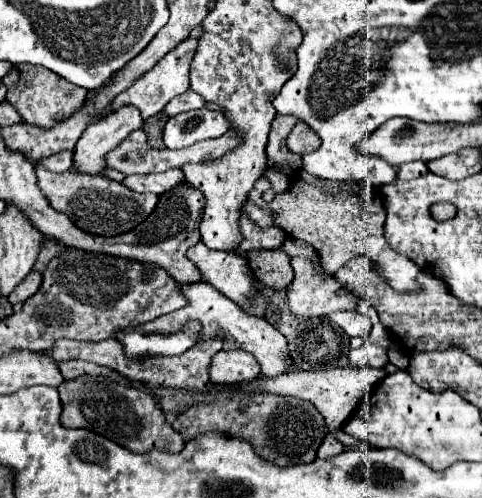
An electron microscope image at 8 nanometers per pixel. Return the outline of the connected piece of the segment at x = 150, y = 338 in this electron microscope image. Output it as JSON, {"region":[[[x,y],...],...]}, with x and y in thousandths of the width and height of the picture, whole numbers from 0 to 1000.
{"region":[[[388,645],[388,657],[376,661],[367,673],[334,673],[334,669],[288,669],[272,665],[251,673],[259,689],[259,705],[272,717],[301,717],[301,713],[371,713],[396,701],[417,669],[413,645]]]}

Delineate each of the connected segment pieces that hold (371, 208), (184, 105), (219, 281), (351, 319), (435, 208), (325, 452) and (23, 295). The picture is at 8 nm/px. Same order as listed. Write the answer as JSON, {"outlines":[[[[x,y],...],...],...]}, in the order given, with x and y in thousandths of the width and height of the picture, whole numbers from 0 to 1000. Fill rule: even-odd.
{"outlines":[[[[550,351],[537,355],[525,371],[525,380],[517,384],[517,400],[529,404],[546,420],[579,428],[575,444],[579,444],[583,460],[595,464],[600,476],[624,480],[624,484],[666,484],[666,500],[658,508],[662,508],[666,528],[678,548],[691,552],[724,520],[732,520],[741,512],[757,512],[782,540],[782,552],[790,560],[799,560],[799,568],[807,568],[824,588],[861,588],[873,580],[873,572],[865,564],[865,552],[873,548],[873,540],[861,528],[853,528],[853,520],[844,520],[840,512],[820,508],[795,472],[799,416],[795,416],[786,380],[761,376],[761,392],[757,392],[757,384],[737,392],[737,388],[716,384],[703,363],[683,363],[662,376],[662,371],[633,367],[616,351],[604,359],[604,371],[595,384],[575,388],[571,400],[562,408],[554,408],[554,404],[546,404],[541,392],[558,376],[562,376],[562,367],[554,363],[554,355]]],[[[388,179],[380,191],[367,191],[363,199],[355,199],[355,203],[346,207],[342,227],[346,227],[351,235],[359,235],[359,231],[380,227],[380,223],[421,219],[421,215],[425,215],[425,207],[429,207],[429,203],[425,203],[413,187],[405,187],[405,183],[396,183],[396,179]]],[[[417,484],[388,504],[388,516],[417,540],[421,556],[496,616],[517,616],[529,588],[525,548],[504,512],[438,504]]],[[[703,624],[703,629],[687,629],[683,641],[691,649],[699,649],[724,677],[753,677],[770,665],[770,645],[761,633],[745,629],[745,624]]],[[[913,404],[900,408],[892,418],[898,438],[907,444],[921,444],[940,438],[948,428],[948,418],[944,412]]],[[[678,869],[670,890],[666,890],[666,898],[662,898],[662,906],[658,906],[658,918],[662,922],[678,922],[678,918],[691,918],[691,914],[703,914],[712,902],[716,898],[707,894],[707,886],[699,886],[687,869]]],[[[64,544],[19,592],[19,604],[23,608],[48,608],[56,596],[64,596],[85,572],[85,552],[77,544]]]]}

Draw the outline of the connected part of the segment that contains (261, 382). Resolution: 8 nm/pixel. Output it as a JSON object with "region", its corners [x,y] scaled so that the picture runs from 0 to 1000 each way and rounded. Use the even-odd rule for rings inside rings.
{"region":[[[695,737],[695,741],[670,741],[670,745],[600,745],[571,761],[529,761],[512,769],[508,777],[521,785],[554,785],[571,793],[604,793],[616,801],[645,805],[666,833],[674,837],[678,857],[707,861],[712,849],[728,841],[728,833],[741,825],[749,805],[761,797],[761,789],[803,753],[799,741],[774,741],[774,737]]]}

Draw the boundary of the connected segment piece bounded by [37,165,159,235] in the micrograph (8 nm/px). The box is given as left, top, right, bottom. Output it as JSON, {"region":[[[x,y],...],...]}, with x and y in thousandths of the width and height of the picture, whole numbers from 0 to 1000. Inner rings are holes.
{"region":[[[77,331],[77,363],[110,420],[143,432],[164,460],[193,472],[247,472],[280,460],[317,428],[330,404],[326,392],[280,388],[255,367],[230,363],[214,351],[164,351],[151,343],[106,347],[89,331]]]}

